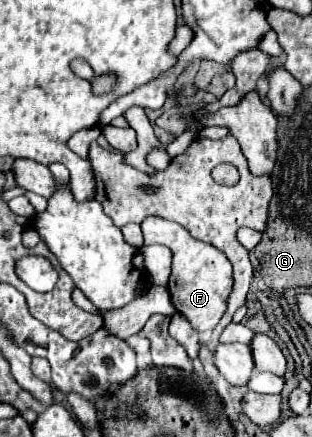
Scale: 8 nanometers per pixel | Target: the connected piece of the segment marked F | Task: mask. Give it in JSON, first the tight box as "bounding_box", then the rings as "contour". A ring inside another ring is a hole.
{"bounding_box":[142,218,232,334],"contour":[[[146,218],[142,222],[142,232],[146,244],[162,244],[172,250],[172,274],[168,282],[168,290],[172,294],[172,302],[180,314],[184,314],[200,334],[212,332],[220,318],[226,312],[228,296],[232,292],[232,264],[230,260],[214,246],[200,242],[188,234],[180,224],[162,220],[162,218]]]}

